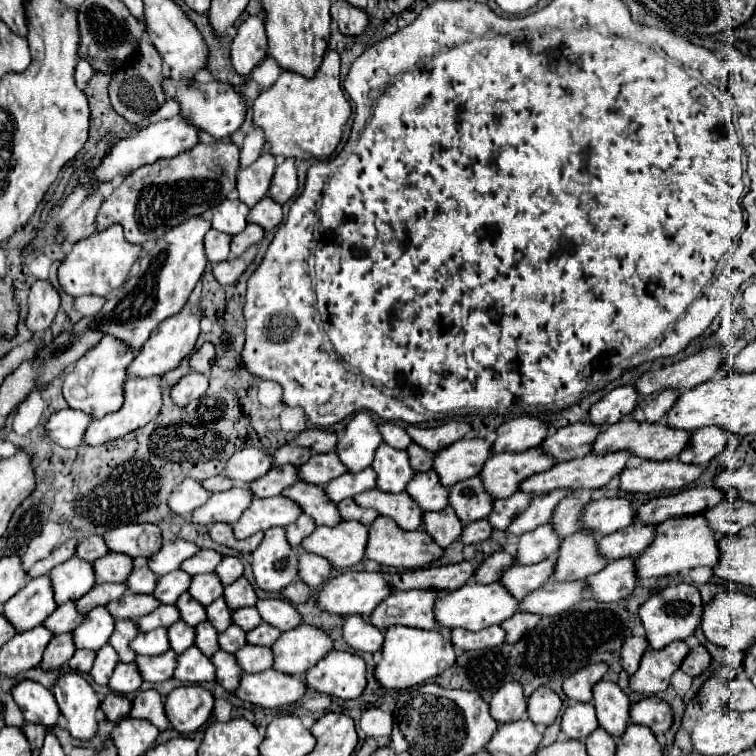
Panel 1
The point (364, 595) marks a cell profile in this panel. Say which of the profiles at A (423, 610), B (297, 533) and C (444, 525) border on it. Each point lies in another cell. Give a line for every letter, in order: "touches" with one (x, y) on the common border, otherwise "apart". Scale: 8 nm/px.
A: touches (377, 604)
B: apart
C: apart

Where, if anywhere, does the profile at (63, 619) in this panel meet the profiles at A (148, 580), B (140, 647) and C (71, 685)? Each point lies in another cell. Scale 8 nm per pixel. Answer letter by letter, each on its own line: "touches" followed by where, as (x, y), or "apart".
A: apart
B: apart
C: apart

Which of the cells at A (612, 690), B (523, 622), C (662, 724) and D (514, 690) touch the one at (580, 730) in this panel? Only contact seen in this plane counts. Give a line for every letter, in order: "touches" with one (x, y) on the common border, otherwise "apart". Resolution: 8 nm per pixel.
A: touches (595, 713)
B: apart
C: apart
D: apart

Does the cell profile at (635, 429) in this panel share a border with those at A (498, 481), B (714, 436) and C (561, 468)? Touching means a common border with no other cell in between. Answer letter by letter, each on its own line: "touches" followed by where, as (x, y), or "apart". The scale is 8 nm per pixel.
A: apart
B: touches (684, 446)
C: touches (610, 453)

